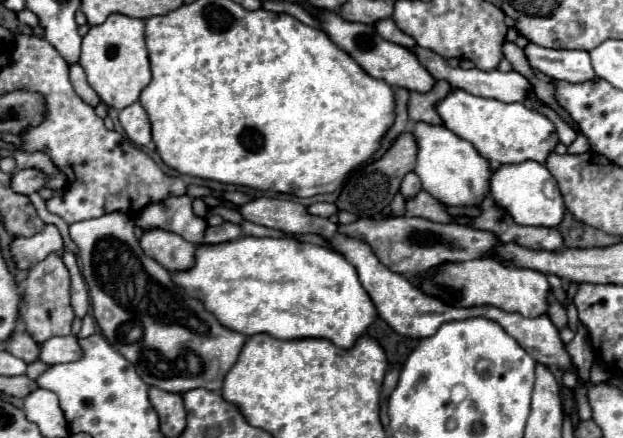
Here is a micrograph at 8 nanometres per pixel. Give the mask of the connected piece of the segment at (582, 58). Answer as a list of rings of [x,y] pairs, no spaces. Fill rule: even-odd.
[[[529,42],[525,48],[525,56],[531,68],[551,76],[553,80],[565,80],[571,84],[597,80],[589,60],[589,52],[585,50],[553,50]]]

